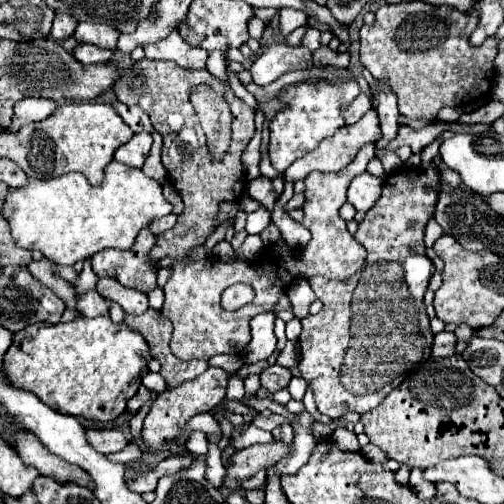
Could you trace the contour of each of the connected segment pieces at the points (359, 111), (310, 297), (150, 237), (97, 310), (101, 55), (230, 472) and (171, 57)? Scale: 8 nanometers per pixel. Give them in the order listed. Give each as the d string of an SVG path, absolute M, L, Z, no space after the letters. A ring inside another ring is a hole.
M359 95L345 111L343 111L343 117L345 117L345 123L349 125L349 123L355 123L357 119L361 119L367 111L371 109L371 99L367 97L367 95Z
M297 279L297 281L289 287L287 295L289 295L289 301L291 301L291 305L293 305L295 317L297 317L297 319L303 319L303 317L309 313L309 305L315 301L313 289L305 283L305 279Z
M143 229L129 251L103 249L91 257L91 267L97 277L117 277L125 287L149 293L157 287L157 263L149 261L149 251L155 245L155 235Z
M97 291L85 293L77 299L77 307L81 311L81 315L85 317L101 317L101 315L109 315L109 301L103 299Z
M79 43L79 45L73 49L73 55L75 55L77 61L81 61L83 65L87 65L87 63L107 63L107 61L111 61L113 51L109 51L109 49L99 49L99 47L95 47L95 45Z
M271 441L271 443L239 449L225 465L227 479L225 479L223 487L229 491L239 489L245 479L255 475L259 469L269 469L269 467L277 465L289 453L291 453L291 445L283 443L283 441Z
M171 33L171 37L155 43L155 45L147 45L145 49L145 57L147 59L157 59L157 61L173 61L177 65L181 65L183 69L205 69L207 57L209 53L203 49L195 49L189 47L179 33Z

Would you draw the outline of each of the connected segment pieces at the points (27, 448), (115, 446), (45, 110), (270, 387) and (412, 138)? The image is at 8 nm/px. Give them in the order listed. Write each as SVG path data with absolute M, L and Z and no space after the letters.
M19 431L15 449L21 455L21 459L27 465L35 467L41 475L51 475L57 481L75 481L79 487L93 489L93 481L83 469L79 469L77 465L71 465L71 463L63 461L61 457L57 457L55 453L51 453L33 433Z
M85 429L85 437L87 443L99 451L99 453L113 453L113 451L121 451L125 449L125 445L129 443L127 437L119 431L119 429L105 429L105 431L95 431L95 429Z
M23 99L15 105L13 123L7 131L19 131L27 123L43 121L57 109L57 103L51 99Z
M271 365L261 373L261 387L267 389L269 393L285 389L289 381L291 381L291 371L281 365Z
M437 121L433 125L421 127L421 129L411 129L411 127L401 127L397 137L387 145L389 151L397 151L401 145L409 145L413 149L413 153L417 153L419 149L427 147L429 143L435 141L435 137L439 137L443 131L447 131L447 123Z

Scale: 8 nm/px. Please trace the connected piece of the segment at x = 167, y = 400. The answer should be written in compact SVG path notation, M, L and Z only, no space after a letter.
M209 367L195 381L187 381L187 385L181 385L179 389L173 389L173 391L163 391L155 399L151 411L145 417L143 443L149 449L159 449L165 443L171 443L171 441L179 439L191 417L195 417L199 413L209 413L215 405L219 405L225 399L225 389L227 389L227 373L219 367Z

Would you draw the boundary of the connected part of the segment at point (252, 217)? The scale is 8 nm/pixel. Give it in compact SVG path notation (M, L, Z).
M259 205L257 211L249 213L249 217L247 217L247 227L245 227L245 229L247 229L247 233L257 235L257 233L261 233L261 231L269 225L269 221L271 221L269 211L267 211L263 205Z

